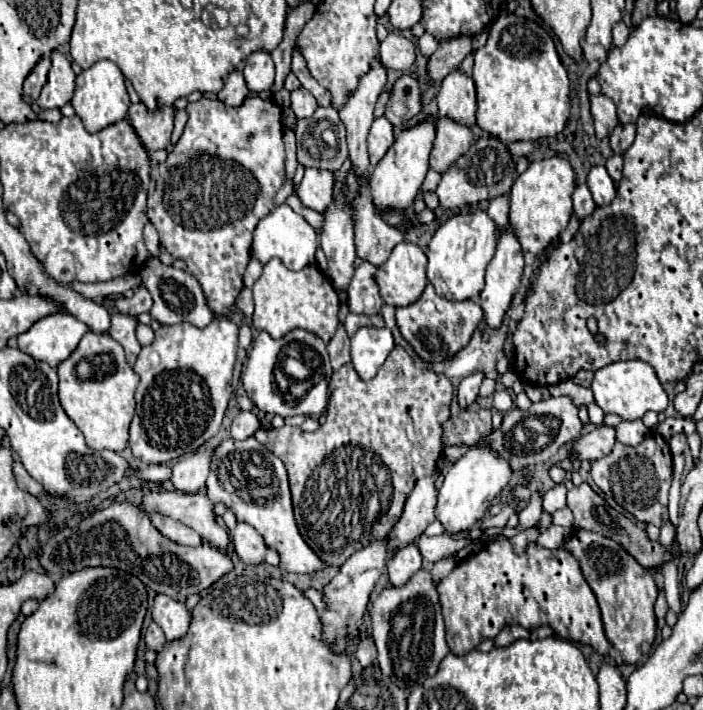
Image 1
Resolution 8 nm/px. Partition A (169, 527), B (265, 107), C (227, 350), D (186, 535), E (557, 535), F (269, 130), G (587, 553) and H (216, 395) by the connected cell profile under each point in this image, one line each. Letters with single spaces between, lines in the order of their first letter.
A D
B F
C H
E
G

